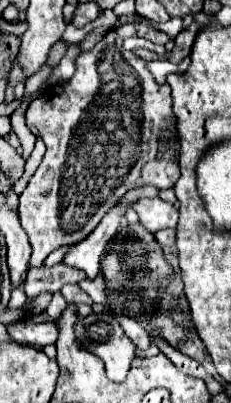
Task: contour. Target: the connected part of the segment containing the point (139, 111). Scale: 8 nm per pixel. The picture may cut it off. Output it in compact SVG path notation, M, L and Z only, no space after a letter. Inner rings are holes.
M143 23L123 25L123 27L111 29L111 31L107 33L107 39L101 39L101 41L95 45L95 49L83 51L83 53L77 57L77 71L75 71L75 75L73 75L71 81L58 85L54 90L47 88L41 96L31 101L31 105L29 105L27 113L25 113L27 125L37 127L37 131L39 131L43 143L47 145L47 151L45 151L45 157L43 157L39 169L35 171L35 175L31 177L27 189L25 189L23 195L19 197L19 221L21 221L23 231L25 231L27 237L29 237L31 247L33 247L33 255L31 255L31 261L29 261L31 267L41 267L43 261L45 261L45 257L47 257L51 251L55 251L57 247L73 245L73 243L79 241L77 237L81 237L81 239L87 237L87 235L99 225L99 221L103 219L103 215L105 215L113 205L117 205L117 203L121 201L121 197L123 197L127 191L131 191L131 189L135 189L135 187L143 187L143 185L153 185L153 187L157 187L157 189L169 189L169 187L173 187L173 185L177 183L177 179L179 179L179 175L181 175L181 173L179 173L179 163L177 163L177 157L175 157L177 137L175 137L175 115L173 115L173 111L171 111L171 91L169 91L167 85L157 85L157 83L155 83L155 79L151 77L151 73L149 73L149 69L147 69L147 61L143 61L143 59L139 59L137 55L133 55L131 51L125 51L125 49L123 49L123 39L125 39L125 37L133 37L133 35L149 37L149 41L153 41L153 43L167 43L167 41L171 39L171 37L165 35L163 31L157 31L157 29L153 29L153 27L149 27L149 25L143 25ZM163 133L165 133L167 145L161 149L163 155L159 157L159 137L161 137Z

